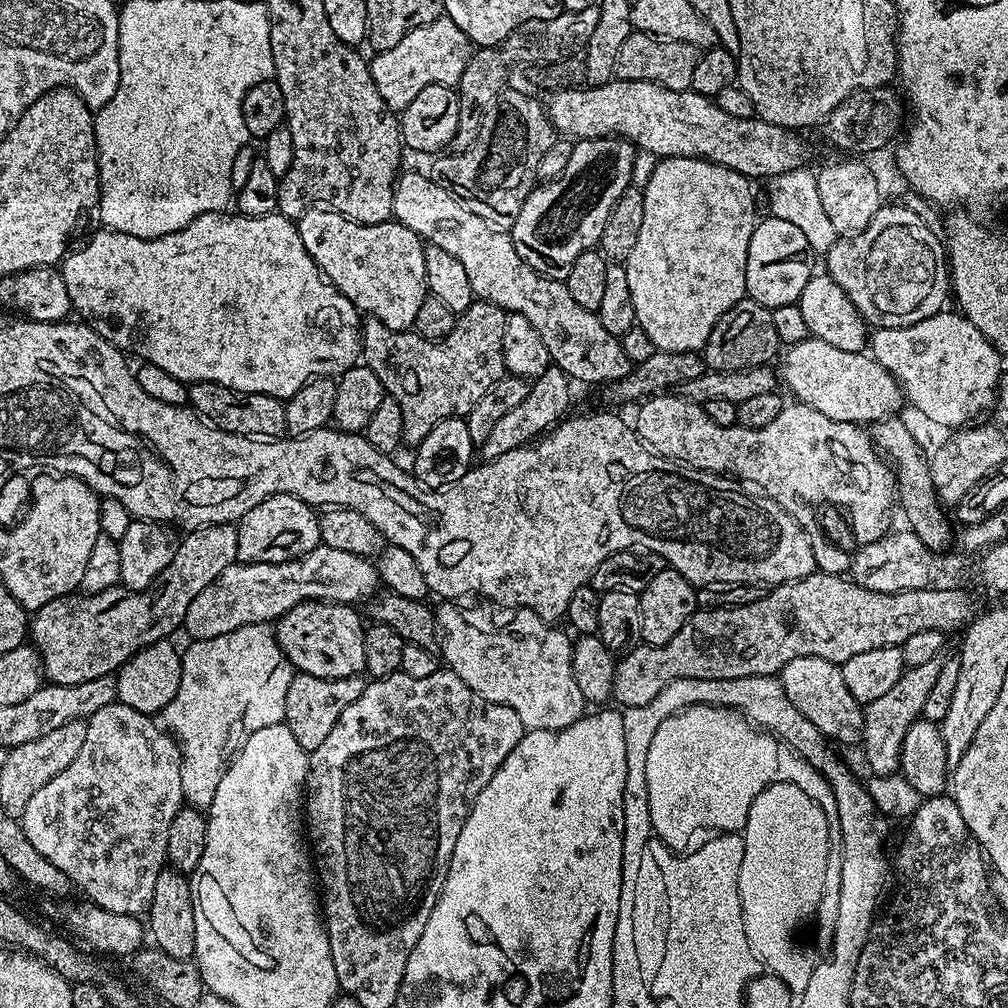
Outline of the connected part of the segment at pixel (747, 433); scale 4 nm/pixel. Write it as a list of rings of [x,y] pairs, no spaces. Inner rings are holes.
[[[653,394],[636,410],[634,431],[653,452],[689,468],[727,474],[737,481],[749,480],[757,484],[761,488],[759,491],[794,517],[809,536],[816,568],[821,572],[847,573],[857,548],[881,540],[890,531],[888,523],[892,520],[892,508],[894,512],[898,500],[896,474],[872,443],[867,427],[850,422],[834,422],[834,418],[826,418],[826,414],[818,414],[818,410],[799,402],[785,403],[782,414],[778,414],[770,426],[761,428],[718,426],[706,414],[703,404],[696,404],[682,394]]]

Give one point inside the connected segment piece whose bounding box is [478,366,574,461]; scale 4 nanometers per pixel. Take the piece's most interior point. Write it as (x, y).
(550, 394)

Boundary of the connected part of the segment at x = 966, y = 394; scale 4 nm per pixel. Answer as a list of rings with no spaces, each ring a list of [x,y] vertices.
[[[941,310],[922,322],[897,328],[878,328],[870,336],[870,354],[883,368],[890,370],[892,377],[898,381],[904,392],[905,401],[913,404],[932,424],[941,424],[944,430],[959,430],[971,425],[984,411],[991,409],[996,402],[996,393],[1000,387],[1002,371],[1001,353],[959,311]]]

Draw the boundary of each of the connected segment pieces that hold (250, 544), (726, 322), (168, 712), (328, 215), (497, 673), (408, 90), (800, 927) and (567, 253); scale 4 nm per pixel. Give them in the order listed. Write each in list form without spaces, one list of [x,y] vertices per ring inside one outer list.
[[[274,494],[258,502],[254,510],[240,517],[236,524],[236,533],[238,534],[236,559],[242,564],[286,562],[321,545],[320,518],[313,505],[290,494]]]
[[[750,299],[739,300],[710,330],[710,338],[702,349],[705,365],[714,372],[737,372],[747,368],[759,368],[767,365],[768,360],[775,361],[782,345],[774,331],[772,309]]]
[[[271,623],[238,626],[238,630],[230,630],[230,634],[192,640],[189,645],[188,649],[183,649],[180,658],[182,682],[178,684],[178,694],[174,694],[172,701],[158,713],[158,720],[180,745],[185,801],[191,807],[204,810],[214,798],[214,790],[218,782],[222,782],[222,774],[226,774],[232,759],[242,750],[250,734],[254,734],[254,730],[262,730],[262,726],[284,723],[286,690],[290,690],[294,669],[276,640]]]
[[[328,206],[306,210],[300,216],[296,229],[302,238],[302,246],[306,246],[310,258],[323,272],[324,279],[346,294],[346,298],[350,298],[350,302],[354,302],[354,306],[365,317],[390,326],[390,330],[402,332],[412,328],[422,302],[430,294],[426,282],[426,245],[418,234],[414,234],[414,230],[396,223],[395,219],[381,224],[359,224],[347,220],[340,212],[334,212]]]
[[[455,603],[441,604],[444,605],[437,607],[435,613],[442,633],[443,663],[445,660],[447,671],[458,674],[470,690],[490,702],[510,706],[528,730],[556,732],[585,715],[586,702],[578,682],[574,682],[573,641],[567,631],[559,632],[529,608],[522,608],[515,613],[516,636],[508,632],[483,632],[452,605]]]
[[[442,15],[426,26],[412,28],[410,34],[398,42],[398,46],[375,53],[368,69],[374,86],[378,86],[378,94],[382,94],[382,102],[386,102],[390,109],[402,110],[410,106],[410,102],[414,102],[414,98],[418,98],[426,86],[456,86],[473,51],[474,45],[466,38],[466,34],[454,26],[449,16]]]
[[[784,780],[784,788],[772,788],[772,792],[764,792],[760,800],[756,800],[756,808],[752,808],[752,820],[748,820],[748,853],[742,862],[740,872],[740,890],[744,892],[744,918],[742,922],[746,926],[746,942],[756,950],[756,955],[762,962],[765,973],[777,976],[782,980],[793,994],[799,994],[810,986],[810,974],[814,974],[818,963],[817,957],[812,957],[812,948],[804,941],[804,923],[817,915],[820,901],[824,897],[820,894],[820,880],[824,880],[824,816],[820,816],[820,802],[808,800],[806,790],[796,792],[796,788],[788,788],[788,780]]]
[[[618,136],[576,140],[572,146],[570,162],[566,162],[566,170],[562,170],[556,179],[533,187],[526,202],[522,202],[522,210],[510,230],[518,258],[522,258],[522,262],[526,262],[541,276],[567,281],[570,266],[574,266],[574,258],[583,252],[593,251],[599,245],[602,230],[606,230],[606,218],[610,218],[610,210],[614,210],[614,202],[618,202],[618,198],[622,198],[624,191],[632,184],[632,167],[637,151],[635,144]]]

